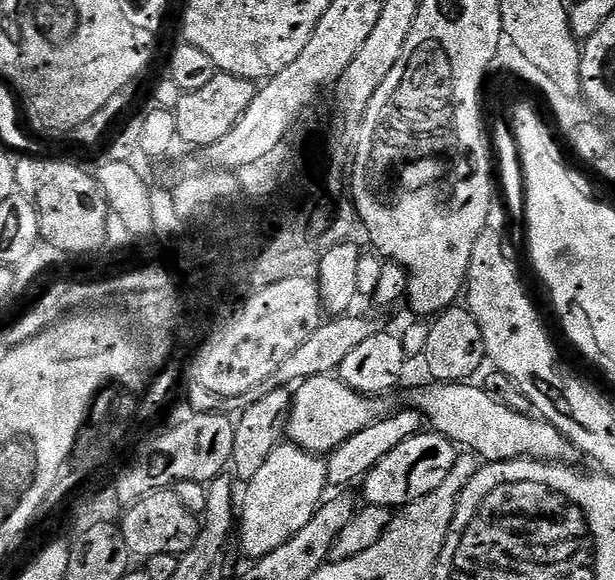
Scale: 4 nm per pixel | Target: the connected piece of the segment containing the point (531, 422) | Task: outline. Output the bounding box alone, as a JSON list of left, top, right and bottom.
[410,382,577,463]

